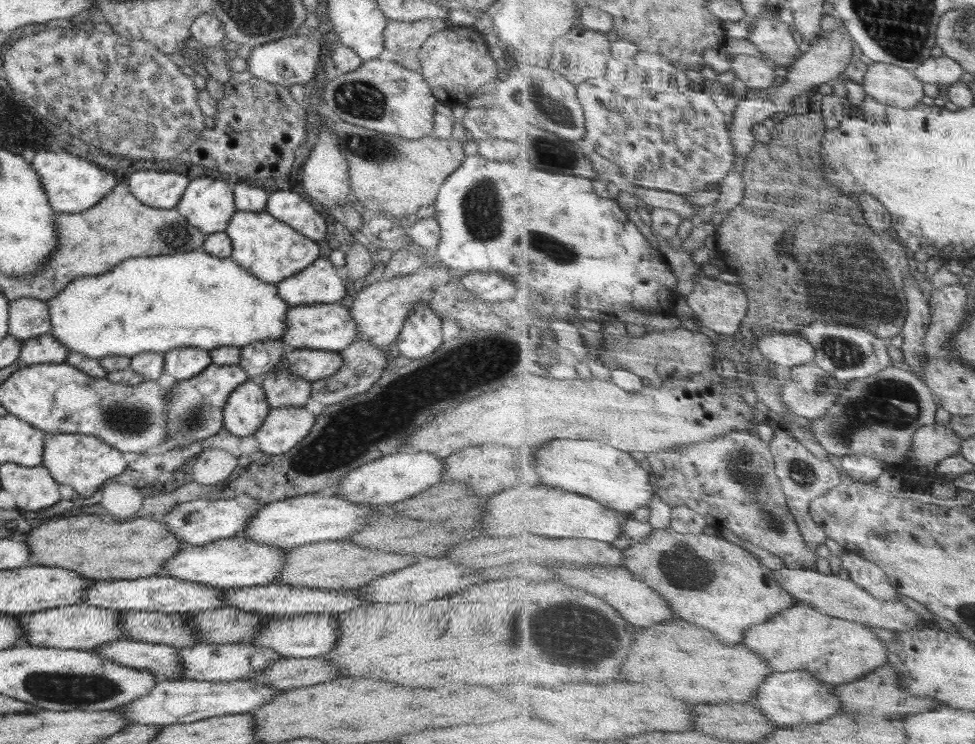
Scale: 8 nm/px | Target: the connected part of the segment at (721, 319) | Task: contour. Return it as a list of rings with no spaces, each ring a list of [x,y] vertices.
[[[703,272],[696,275],[693,280],[696,281],[695,290],[687,296],[687,301],[701,323],[716,333],[733,335],[740,332],[750,306],[749,296],[745,289],[740,284],[711,280]]]

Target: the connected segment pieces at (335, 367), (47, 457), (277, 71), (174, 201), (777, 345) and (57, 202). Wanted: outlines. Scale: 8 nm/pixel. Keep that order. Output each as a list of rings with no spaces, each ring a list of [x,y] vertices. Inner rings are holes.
[[[295,349],[284,354],[276,367],[280,367],[280,369],[290,367],[290,371],[298,377],[314,382],[336,374],[342,364],[344,364],[342,355],[337,351]]]
[[[58,433],[47,435],[45,439],[43,466],[58,484],[70,485],[76,491],[76,495],[80,494],[82,497],[91,498],[98,489],[101,489],[106,480],[126,471],[129,464],[126,463],[122,453],[97,436]]]
[[[317,31],[311,33],[297,32],[295,35],[285,36],[283,39],[254,47],[247,60],[247,69],[256,77],[270,83],[287,87],[293,84],[305,85],[314,78],[316,68],[321,64],[320,56],[325,48],[324,41],[327,39],[322,38],[324,35]]]
[[[139,170],[124,181],[142,204],[152,208],[171,209],[180,202],[190,179],[190,176],[186,178],[166,170]]]
[[[776,334],[764,338],[759,340],[755,350],[764,353],[764,357],[792,369],[806,363],[813,364],[818,356],[816,346],[800,334]]]
[[[36,152],[34,160],[32,160],[34,170],[40,175],[42,187],[48,195],[50,207],[57,213],[66,212],[68,214],[76,214],[93,207],[98,200],[102,200],[106,194],[110,194],[114,190],[114,186],[118,185],[123,178],[116,178],[116,174],[112,174],[112,170],[98,168],[95,163],[81,157],[68,154],[68,152]]]

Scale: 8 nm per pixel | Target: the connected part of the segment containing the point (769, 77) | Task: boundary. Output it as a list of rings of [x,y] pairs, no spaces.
[[[738,55],[733,70],[737,78],[746,82],[748,89],[768,89],[778,78],[776,66],[756,56]]]

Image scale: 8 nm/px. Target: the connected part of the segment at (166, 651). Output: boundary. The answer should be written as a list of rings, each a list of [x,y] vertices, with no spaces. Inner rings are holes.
[[[122,640],[109,641],[104,646],[94,648],[104,659],[112,659],[126,667],[145,669],[161,679],[180,680],[182,661],[175,646],[148,642]]]

